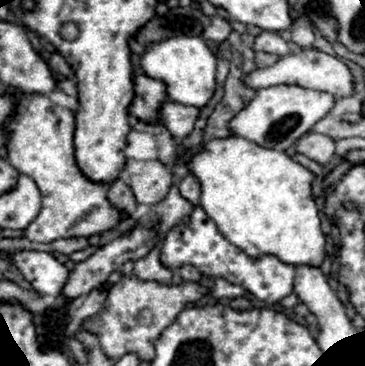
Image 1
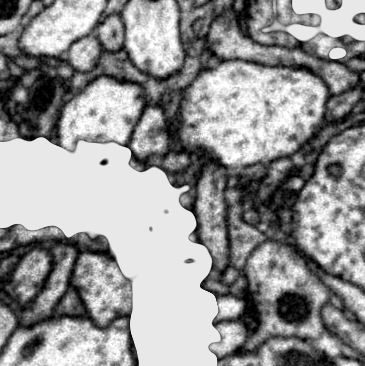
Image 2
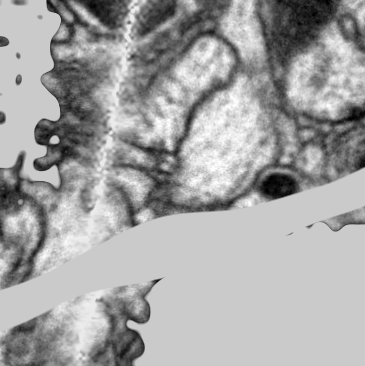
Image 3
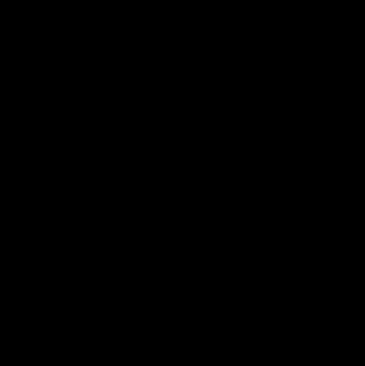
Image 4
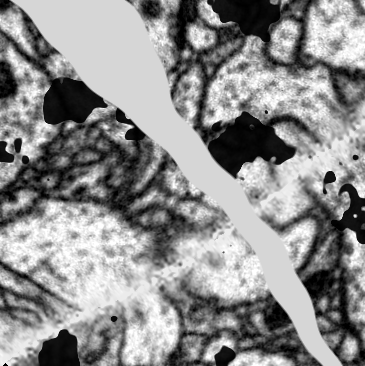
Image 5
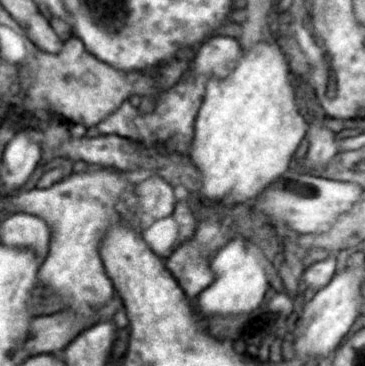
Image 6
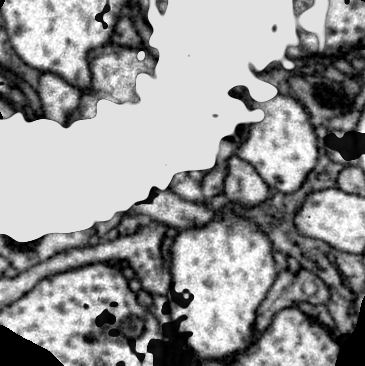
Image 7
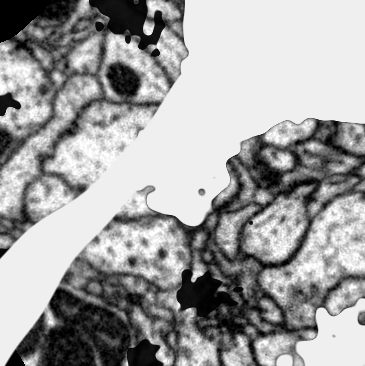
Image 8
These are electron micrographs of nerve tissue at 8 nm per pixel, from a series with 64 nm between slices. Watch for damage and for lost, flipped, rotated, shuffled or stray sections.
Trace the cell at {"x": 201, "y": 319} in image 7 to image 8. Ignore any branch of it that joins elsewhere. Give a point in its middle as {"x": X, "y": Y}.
{"x": 113, "y": 147}

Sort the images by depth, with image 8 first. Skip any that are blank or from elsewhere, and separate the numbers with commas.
8, 3, 1, 6, 5, 2, 7

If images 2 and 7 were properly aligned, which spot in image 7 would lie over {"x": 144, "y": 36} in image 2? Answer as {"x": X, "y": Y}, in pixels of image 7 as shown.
{"x": 333, "y": 210}

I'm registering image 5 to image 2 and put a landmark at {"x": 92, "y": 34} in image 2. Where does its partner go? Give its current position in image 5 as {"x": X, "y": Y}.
{"x": 207, "y": 362}

